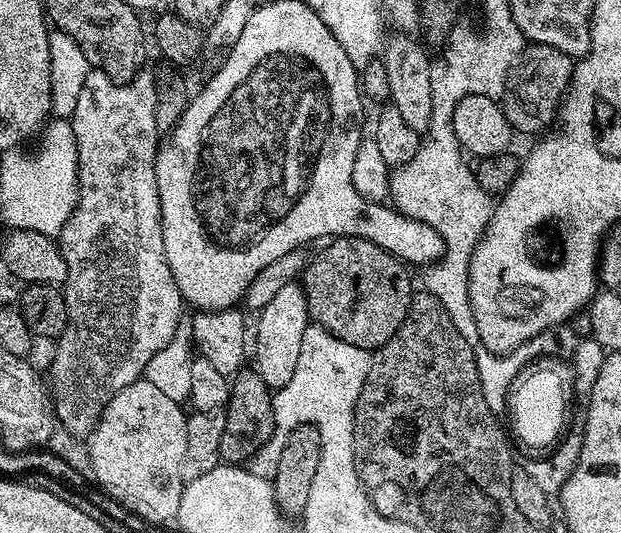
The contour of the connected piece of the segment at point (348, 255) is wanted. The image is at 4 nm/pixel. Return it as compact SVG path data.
M337 236L325 243L316 257L307 261L302 273L304 297L308 303L309 317L321 328L325 328L334 338L350 342L350 346L375 350L402 326L408 313L408 307L414 295L412 276L408 273L408 264L396 257L395 251L378 246L366 238L357 236Z

